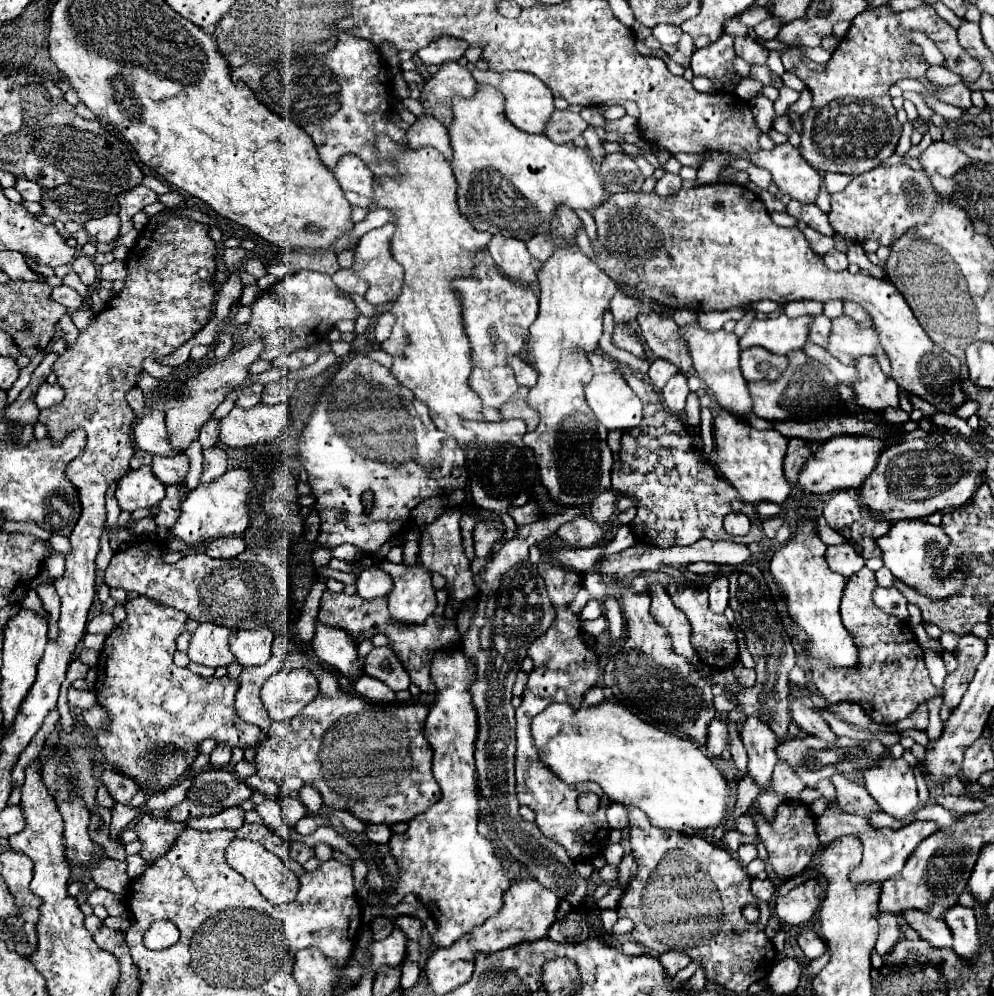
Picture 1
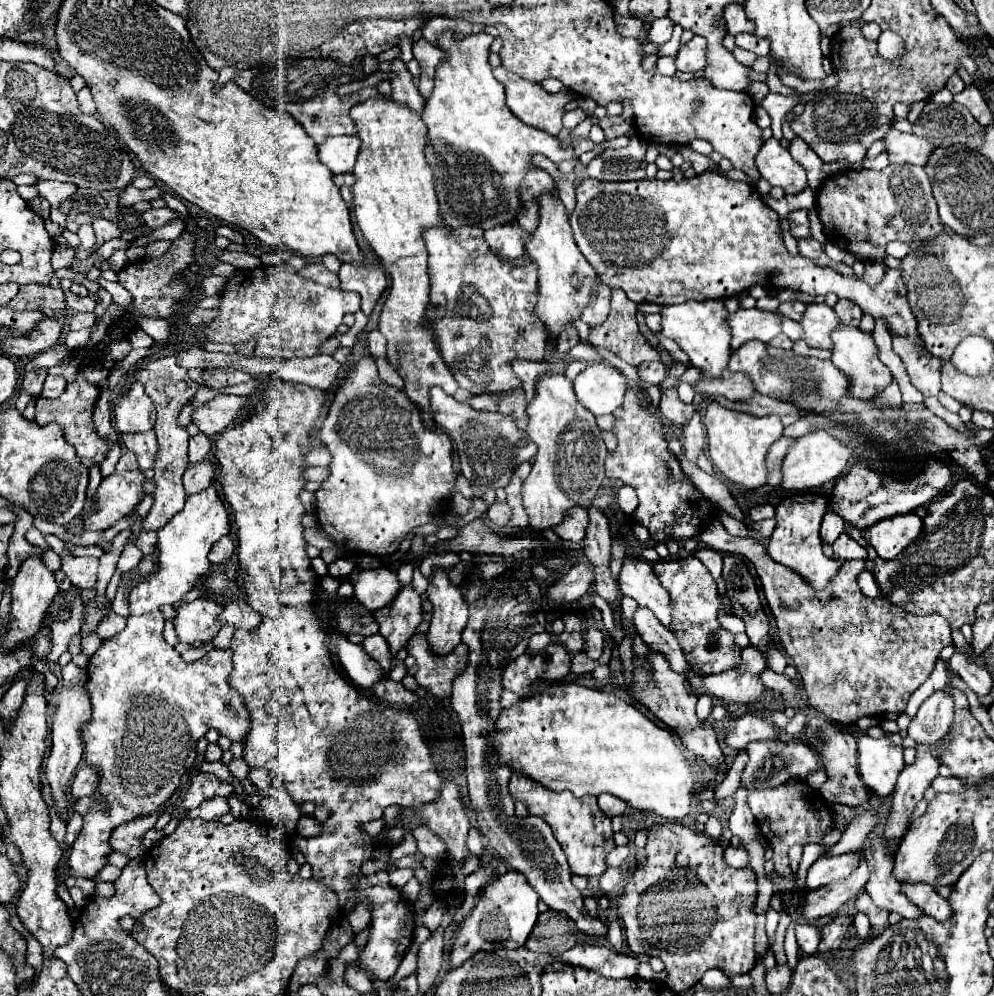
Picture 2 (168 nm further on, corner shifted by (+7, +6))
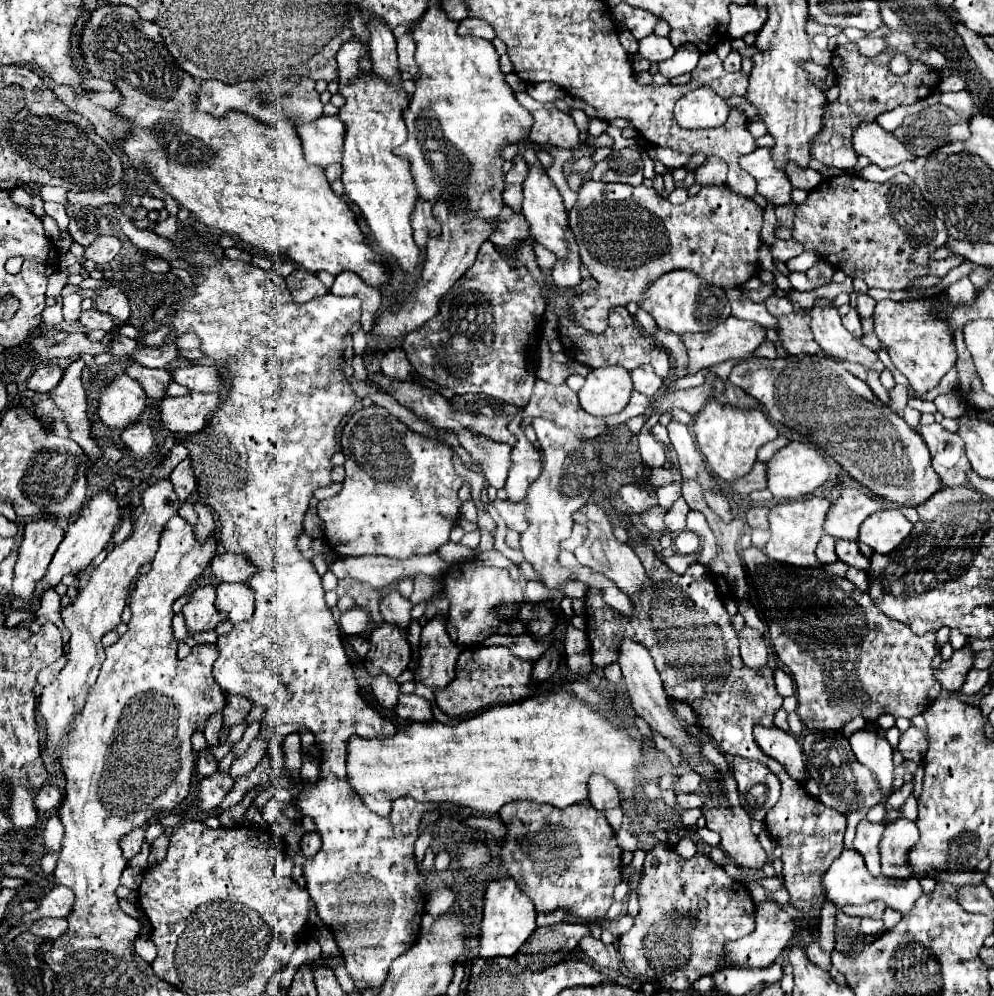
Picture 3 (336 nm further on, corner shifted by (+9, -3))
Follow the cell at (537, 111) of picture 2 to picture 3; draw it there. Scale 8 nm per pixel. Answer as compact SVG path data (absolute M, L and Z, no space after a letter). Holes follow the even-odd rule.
M515 93L515 97L533 115L531 141L561 149L573 149L579 143L579 131L571 115L559 111L553 103L539 103L527 93Z

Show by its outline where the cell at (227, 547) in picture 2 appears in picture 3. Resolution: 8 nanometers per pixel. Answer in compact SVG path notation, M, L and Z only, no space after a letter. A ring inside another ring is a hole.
M217 553L211 559L211 569L219 581L227 583L247 583L249 577L257 573L255 565L251 565L243 555L233 553Z

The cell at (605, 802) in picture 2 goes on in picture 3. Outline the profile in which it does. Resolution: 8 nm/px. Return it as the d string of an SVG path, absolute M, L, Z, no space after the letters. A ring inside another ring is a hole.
M595 775L589 779L589 801L599 811L621 805L621 799L619 799L615 785L601 775Z

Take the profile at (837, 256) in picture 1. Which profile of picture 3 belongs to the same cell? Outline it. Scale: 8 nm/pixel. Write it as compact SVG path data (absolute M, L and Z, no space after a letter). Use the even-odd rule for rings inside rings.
M775 239L773 245L771 245L771 253L773 253L773 259L779 259L779 261L785 263L785 261L801 255L803 247L799 247L799 243L795 243L793 239L789 239L789 241Z

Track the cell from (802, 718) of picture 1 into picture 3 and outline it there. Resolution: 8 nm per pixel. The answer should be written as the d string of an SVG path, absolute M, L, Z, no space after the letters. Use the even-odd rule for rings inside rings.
M823 729L823 731L811 731L805 739L803 739L803 759L805 759L805 769L807 775L819 785L821 795L819 801L827 807L837 809L839 813L843 813L847 817L847 831L845 831L845 847L851 847L853 843L853 835L855 835L855 827L857 823L867 815L867 811L877 805L881 801L881 789L879 783L875 781L875 777L871 775L871 771L867 771L867 767L863 767L851 747L847 737L841 731L831 731L831 729Z

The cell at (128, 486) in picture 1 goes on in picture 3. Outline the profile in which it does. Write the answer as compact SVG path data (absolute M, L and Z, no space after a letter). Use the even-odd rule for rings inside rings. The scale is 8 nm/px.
M101 491L101 493L93 495L93 497L85 503L85 507L79 511L77 519L69 525L69 529L67 529L63 541L59 543L59 547L57 547L57 551L55 551L51 563L49 563L49 569L47 569L45 577L39 579L39 583L37 583L37 587L35 587L35 597L41 597L47 589L57 587L57 585L61 583L61 577L63 577L63 575L67 575L67 573L77 575L77 573L85 571L85 569L89 567L89 563L95 559L95 555L97 555L99 551L103 551L105 545L111 541L111 537L113 537L113 533L115 533L115 529L117 529L117 525L119 525L119 521L121 521L119 515L121 515L119 503L117 503L107 491Z

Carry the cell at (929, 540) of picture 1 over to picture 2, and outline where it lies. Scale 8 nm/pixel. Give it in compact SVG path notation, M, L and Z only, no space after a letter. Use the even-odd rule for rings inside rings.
M901 514L897 518L887 518L877 526L865 528L865 540L875 548L877 556L883 560L895 560L905 546L909 546L923 530L923 520L913 514Z

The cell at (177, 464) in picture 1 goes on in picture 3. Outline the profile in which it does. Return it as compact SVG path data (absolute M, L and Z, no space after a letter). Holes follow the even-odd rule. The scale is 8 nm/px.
M135 421L133 425L125 427L121 431L121 441L135 461L145 461L153 453L155 445L153 431L145 421Z

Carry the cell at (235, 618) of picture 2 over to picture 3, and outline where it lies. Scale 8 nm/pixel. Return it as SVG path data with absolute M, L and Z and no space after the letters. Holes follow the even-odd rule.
M219 583L215 605L231 623L241 623L253 615L255 597L251 587L245 583Z

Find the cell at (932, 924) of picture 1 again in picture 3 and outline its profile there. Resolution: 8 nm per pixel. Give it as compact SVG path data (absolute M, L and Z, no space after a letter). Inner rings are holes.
M861 819L857 825L853 849L859 851L867 863L867 869L873 875L881 873L881 863L879 863L879 841L883 835L885 825L879 823L869 823L867 819Z

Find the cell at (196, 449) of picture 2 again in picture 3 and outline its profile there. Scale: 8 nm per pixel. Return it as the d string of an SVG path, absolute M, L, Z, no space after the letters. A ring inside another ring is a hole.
M185 459L181 461L173 473L171 473L171 483L173 483L173 491L177 495L177 499L183 503L183 501L189 501L191 495L195 493L195 477L191 475L191 461Z

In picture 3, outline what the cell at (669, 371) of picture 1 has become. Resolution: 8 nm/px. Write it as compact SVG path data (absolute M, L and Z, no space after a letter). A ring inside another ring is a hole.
M647 365L637 367L635 371L631 371L631 379L635 383L635 391L639 391L639 393L643 393L647 397L655 397L663 387L663 379L659 379L655 375L655 371L651 367L647 367Z

